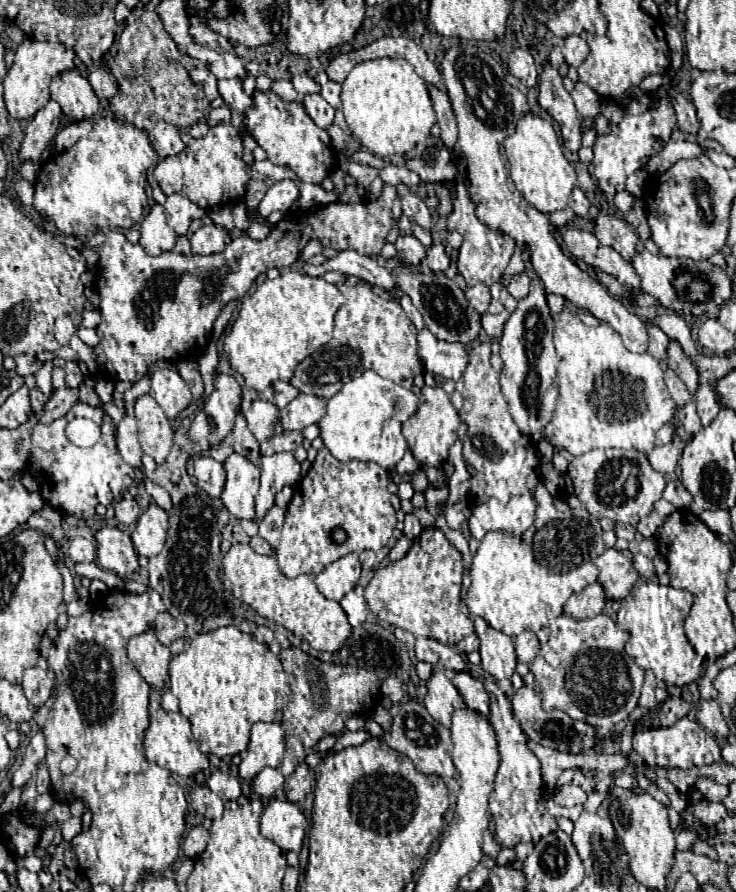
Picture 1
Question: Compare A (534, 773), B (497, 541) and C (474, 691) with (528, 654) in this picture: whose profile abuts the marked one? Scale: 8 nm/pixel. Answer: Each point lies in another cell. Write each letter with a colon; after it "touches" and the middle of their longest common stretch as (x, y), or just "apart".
A: apart
B: touches (525, 630)
C: apart

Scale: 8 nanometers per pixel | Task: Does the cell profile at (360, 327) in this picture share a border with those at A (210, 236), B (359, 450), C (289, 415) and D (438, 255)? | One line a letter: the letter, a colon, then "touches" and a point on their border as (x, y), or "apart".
A: apart
B: touches (385, 377)
C: touches (314, 394)
D: apart

